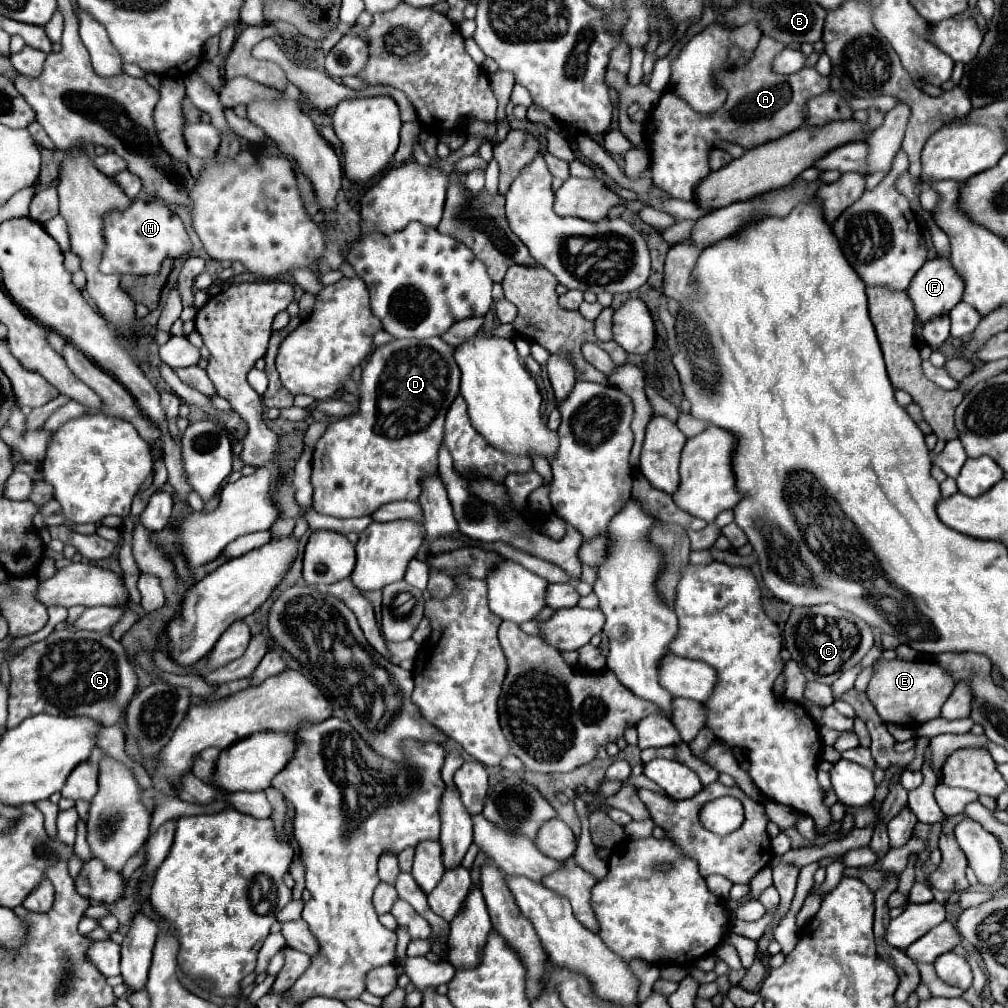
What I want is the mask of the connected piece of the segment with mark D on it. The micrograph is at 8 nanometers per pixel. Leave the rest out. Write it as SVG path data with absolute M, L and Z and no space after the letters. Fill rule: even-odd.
M431 337L431 339L395 339L391 343L385 343L381 347L375 347L373 353L369 355L365 367L363 367L363 377L359 383L359 411L353 415L347 415L339 421L329 423L327 431L323 433L323 437L315 443L315 451L313 451L313 471L311 471L311 485L313 485L313 509L321 515L331 515L331 517L339 517L339 519L349 519L349 517L363 517L363 515L371 515L375 513L375 509L379 509L385 503L391 501L417 501L421 495L421 481L425 477L437 475L437 453L443 441L443 421L445 421L445 413L449 409L449 405L453 403L453 399L459 393L459 379L461 379L461 371L453 359L455 347L447 345L441 337Z

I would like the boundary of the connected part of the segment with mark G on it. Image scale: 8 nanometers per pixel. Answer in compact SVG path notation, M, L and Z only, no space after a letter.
M55 629L47 639L29 645L11 661L11 685L9 685L9 721L7 727L17 727L23 719L37 713L57 715L87 715L103 725L115 725L121 719L125 705L131 701L137 687L137 673L127 657L125 647L107 633L79 631L79 629Z

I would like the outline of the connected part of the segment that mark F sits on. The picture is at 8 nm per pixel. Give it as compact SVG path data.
M937 255L935 259L925 261L907 289L915 305L917 321L927 323L939 313L949 313L961 301L963 287L965 283L951 265L949 257Z

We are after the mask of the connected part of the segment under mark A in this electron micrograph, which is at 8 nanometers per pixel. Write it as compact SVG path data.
M761 37L753 59L743 71L721 71L717 83L729 93L727 103L713 115L695 113L683 99L673 93L663 93L659 105L651 111L647 125L649 155L653 167L653 183L669 195L693 201L695 187L711 173L709 153L715 141L737 143L745 149L757 147L765 141L783 137L799 129L805 121L803 109L809 97L821 95L829 89L829 79L815 73L815 69L801 69L793 75L777 75L771 71L773 57L783 49L771 37Z

